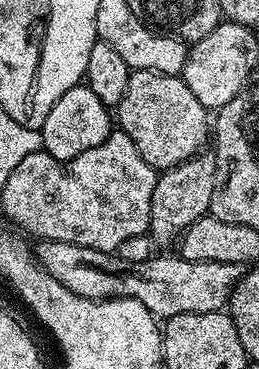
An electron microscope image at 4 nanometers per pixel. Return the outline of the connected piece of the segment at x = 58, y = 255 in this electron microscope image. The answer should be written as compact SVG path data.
M44 240L35 245L34 255L40 265L50 273L58 282L62 282L68 290L74 290L82 298L91 300L115 300L117 296L134 298L150 310L150 314L157 318L167 318L174 314L210 314L219 312L227 305L228 300L236 290L237 284L242 279L242 268L238 264L226 262L194 262L184 260L178 254L172 256L160 256L154 254L146 262L126 262L111 252L102 250L90 250L86 246L78 246L70 242L58 242L57 240Z

